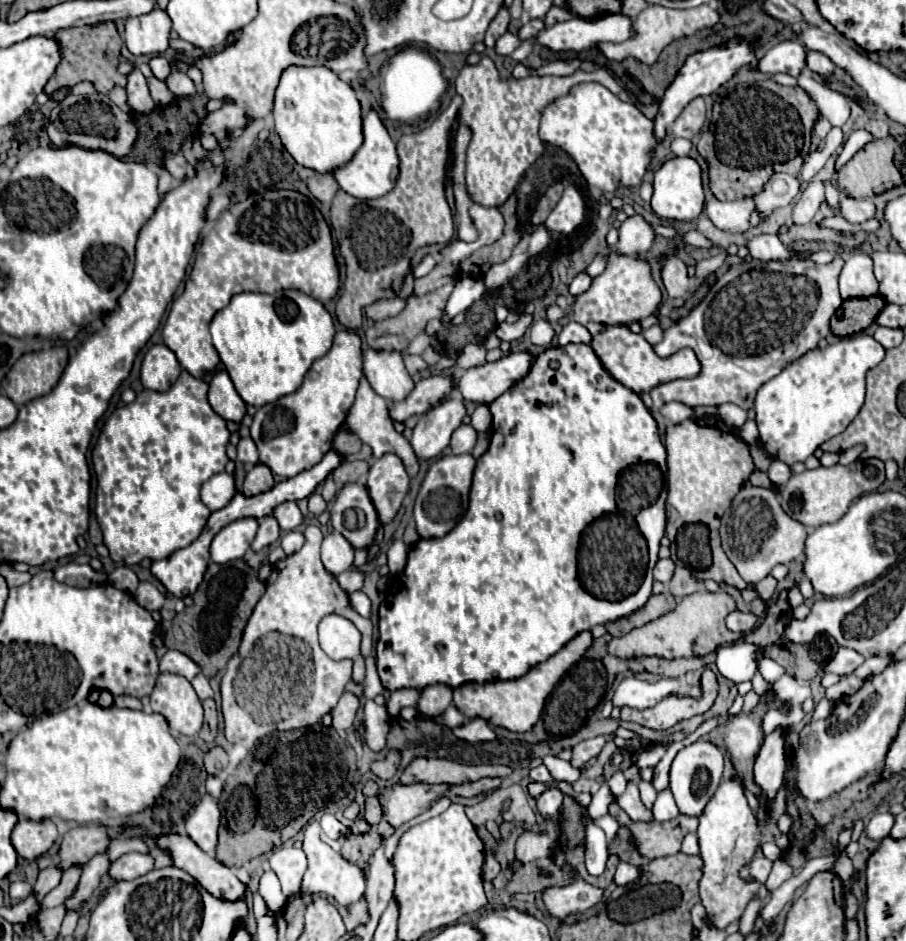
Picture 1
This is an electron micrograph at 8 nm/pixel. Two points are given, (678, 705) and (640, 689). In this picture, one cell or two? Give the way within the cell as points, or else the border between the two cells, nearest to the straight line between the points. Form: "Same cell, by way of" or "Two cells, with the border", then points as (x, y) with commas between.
Two cells, with the border (621, 707), (627, 706), (637, 708), (638, 710), (645, 710), (646, 708), (652, 708), (663, 697), (670, 694), (700, 697), (702, 689), (698, 684)

